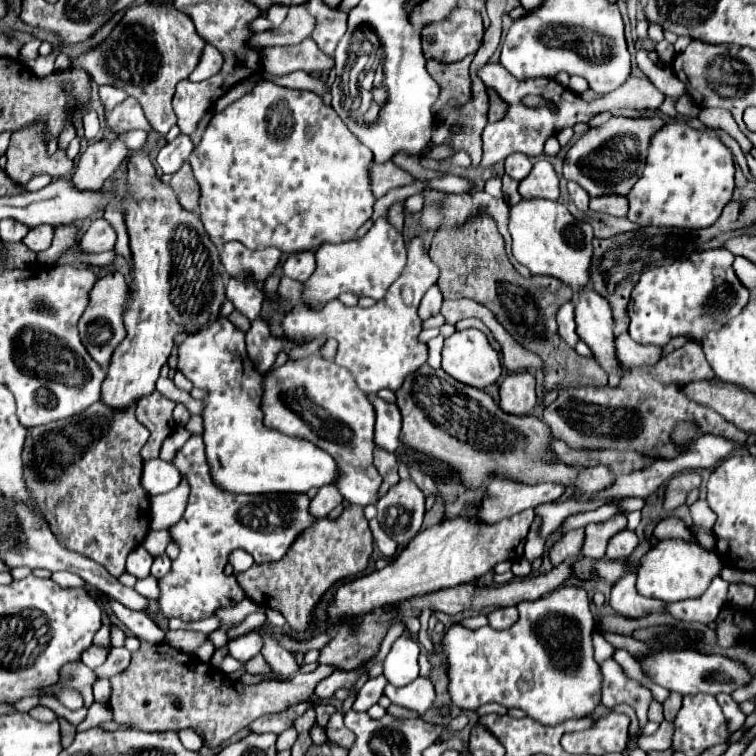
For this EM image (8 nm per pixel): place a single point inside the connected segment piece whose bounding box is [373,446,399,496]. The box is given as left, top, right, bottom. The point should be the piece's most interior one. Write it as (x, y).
(385, 462)

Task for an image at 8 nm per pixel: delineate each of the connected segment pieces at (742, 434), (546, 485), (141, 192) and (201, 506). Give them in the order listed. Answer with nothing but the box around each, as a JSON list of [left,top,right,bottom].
[[543,342,749,458],[479,478,565,522],[101,152,225,410],[159,434,315,620]]

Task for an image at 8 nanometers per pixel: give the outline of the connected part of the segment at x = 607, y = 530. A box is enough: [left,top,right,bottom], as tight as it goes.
[581,514,627,558]

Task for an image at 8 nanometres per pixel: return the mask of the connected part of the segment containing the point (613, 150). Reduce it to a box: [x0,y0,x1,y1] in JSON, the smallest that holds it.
[563,116,667,196]

